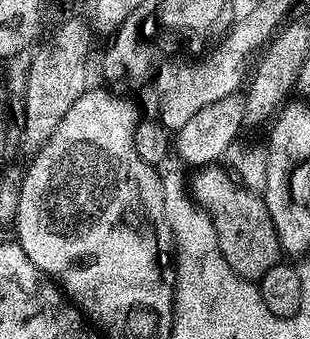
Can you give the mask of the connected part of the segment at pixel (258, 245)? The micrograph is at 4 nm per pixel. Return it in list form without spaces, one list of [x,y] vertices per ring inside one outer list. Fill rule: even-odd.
[[[204,167],[199,170],[196,178],[191,178],[190,192],[197,204],[200,204],[210,215],[214,223],[214,231],[218,235],[218,247],[230,263],[230,267],[238,276],[248,281],[259,282],[270,267],[281,260],[282,250],[274,231],[274,223],[270,219],[270,211],[264,208],[261,194],[245,189],[231,176],[227,177],[220,167]]]

